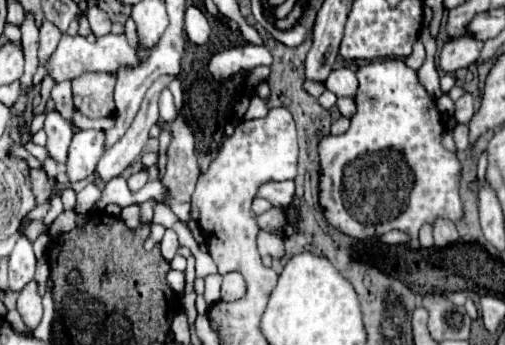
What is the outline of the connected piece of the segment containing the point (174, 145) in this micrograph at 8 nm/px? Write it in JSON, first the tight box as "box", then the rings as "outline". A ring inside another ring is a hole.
{"box":[161,116,203,244],"outline":[[[179,116],[175,122],[167,124],[167,126],[169,126],[171,136],[173,136],[171,146],[169,146],[169,150],[167,150],[167,172],[165,172],[165,176],[163,176],[163,180],[161,180],[163,186],[165,186],[167,192],[169,192],[167,204],[169,204],[169,208],[177,214],[177,218],[187,224],[187,228],[189,228],[189,232],[193,234],[195,242],[201,244],[201,242],[203,242],[203,234],[201,234],[201,230],[199,230],[199,224],[191,218],[191,194],[195,192],[195,182],[199,180],[199,174],[201,174],[199,164],[197,164],[197,154],[195,154],[195,138],[193,138],[191,128],[185,124],[185,120],[183,120],[181,116]]]}

